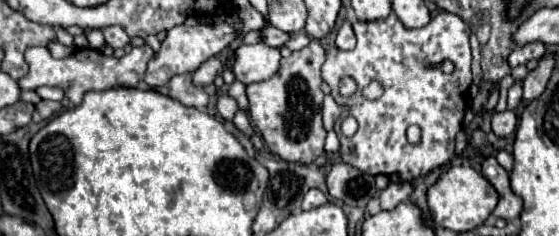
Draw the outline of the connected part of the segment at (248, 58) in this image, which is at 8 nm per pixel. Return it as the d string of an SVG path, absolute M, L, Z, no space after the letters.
M257 42L251 46L239 46L237 48L237 60L235 60L235 80L243 84L263 82L269 80L279 72L281 66L281 52L279 48L271 48L265 42Z

